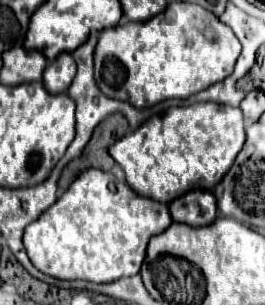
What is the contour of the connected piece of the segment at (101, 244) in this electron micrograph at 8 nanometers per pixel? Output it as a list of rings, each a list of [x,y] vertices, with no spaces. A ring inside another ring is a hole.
[[[101,169],[83,171],[69,189],[35,223],[25,229],[25,249],[31,263],[55,279],[111,283],[139,273],[147,243],[173,223],[165,203],[137,195]]]

